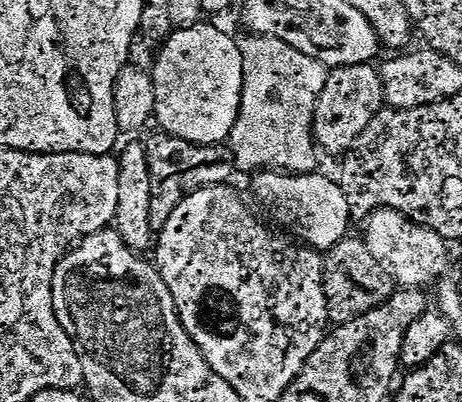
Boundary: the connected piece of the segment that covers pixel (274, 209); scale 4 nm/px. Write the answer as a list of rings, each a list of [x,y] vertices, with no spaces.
[[[261,171],[254,176],[257,178],[253,181],[253,193],[279,224],[286,225],[297,236],[294,238],[300,239],[308,248],[328,251],[350,232],[351,218],[340,184],[334,178],[332,181],[329,177],[317,176]]]

